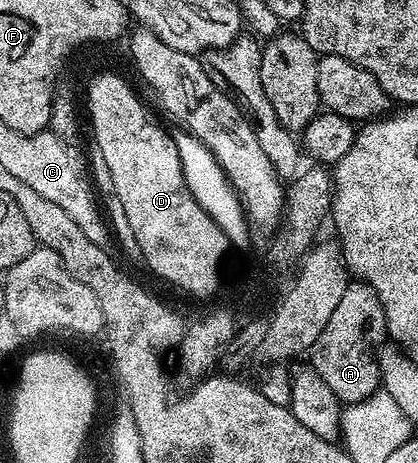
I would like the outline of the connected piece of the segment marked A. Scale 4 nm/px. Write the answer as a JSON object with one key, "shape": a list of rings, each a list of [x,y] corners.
{"shape":[[[360,281],[350,282],[339,305],[331,312],[331,321],[307,353],[308,362],[327,381],[331,393],[341,405],[358,403],[382,390],[381,366],[375,352],[386,342],[385,314],[379,297]]]}

